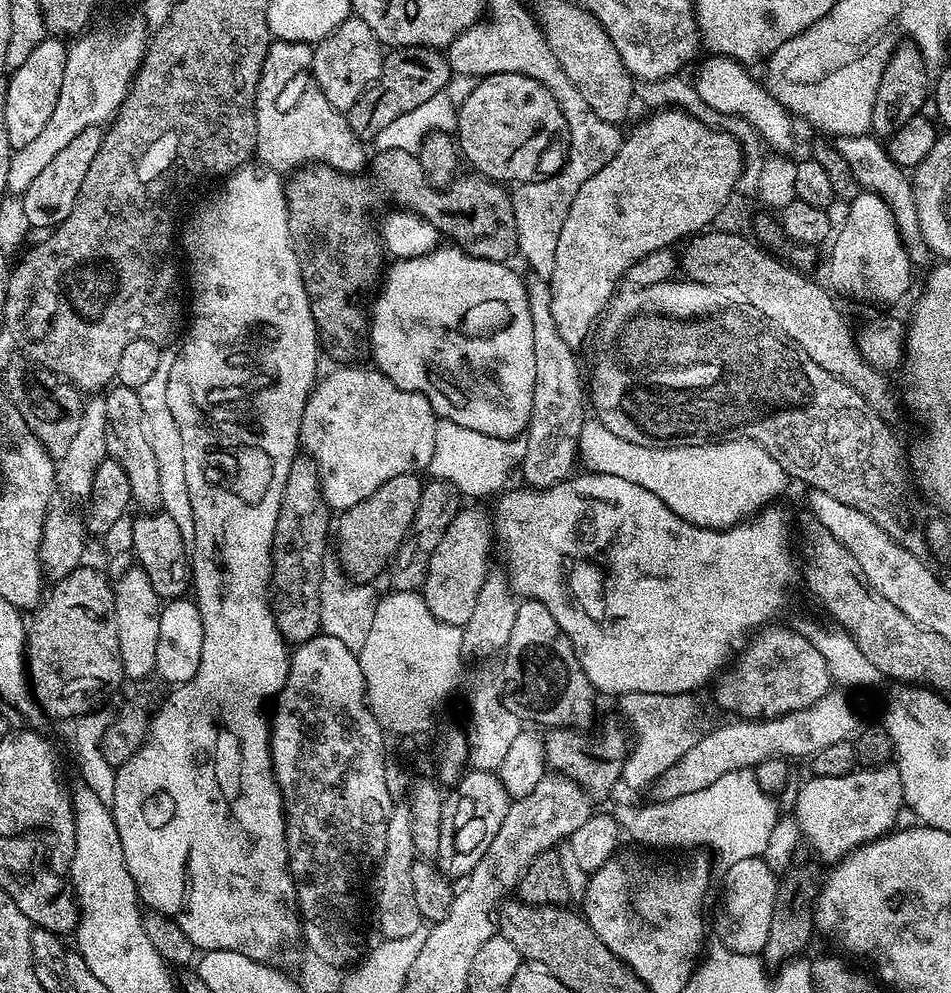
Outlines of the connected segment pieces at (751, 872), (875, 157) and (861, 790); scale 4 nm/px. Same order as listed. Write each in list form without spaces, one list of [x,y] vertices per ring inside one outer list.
[[[761,855],[735,863],[726,869],[723,876],[724,901],[720,904],[720,917],[716,920],[716,928],[720,931],[719,943],[738,954],[754,956],[763,953],[766,938],[770,938],[770,918],[774,918],[777,873]]]
[[[875,135],[866,136],[842,136],[835,141],[836,152],[841,156],[843,163],[855,178],[857,185],[865,192],[883,197],[892,210],[896,219],[897,230],[907,248],[913,265],[920,266],[924,259],[929,259],[928,245],[920,236],[918,224],[918,206],[914,206],[914,194],[912,193],[912,181],[906,175],[905,169],[898,167],[888,157],[887,147]]]
[[[892,764],[881,768],[857,769],[844,776],[812,776],[798,792],[794,815],[799,822],[803,839],[812,844],[828,864],[843,860],[854,849],[887,835],[896,823],[897,814],[904,803],[904,787],[900,768]]]

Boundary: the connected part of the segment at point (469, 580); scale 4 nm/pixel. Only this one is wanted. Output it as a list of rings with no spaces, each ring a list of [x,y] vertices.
[[[461,507],[450,526],[446,526],[442,542],[438,542],[438,547],[430,556],[430,570],[426,570],[426,582],[422,589],[426,606],[430,606],[430,614],[434,614],[438,622],[459,628],[470,622],[470,613],[474,606],[478,606],[482,582],[490,571],[488,555],[492,548],[494,549],[494,524],[489,513],[487,516],[480,508]]]

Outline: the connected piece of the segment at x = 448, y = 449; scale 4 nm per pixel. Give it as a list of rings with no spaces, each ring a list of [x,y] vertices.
[[[440,420],[436,425],[434,454],[426,469],[427,475],[434,480],[450,482],[460,491],[461,497],[486,496],[501,489],[512,471],[524,463],[527,439],[490,438],[490,434],[478,434],[478,430],[466,430],[458,422]]]

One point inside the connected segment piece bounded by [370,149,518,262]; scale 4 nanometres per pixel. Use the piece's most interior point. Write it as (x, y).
(480, 212)

